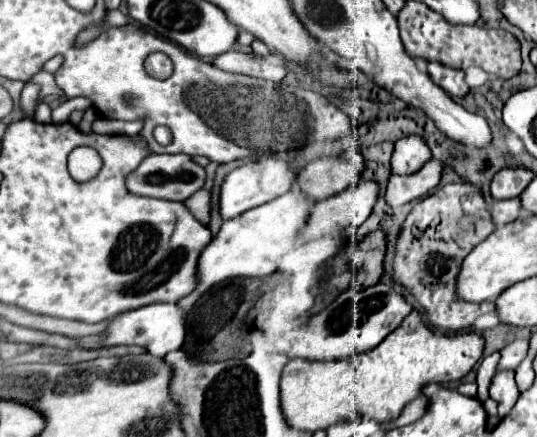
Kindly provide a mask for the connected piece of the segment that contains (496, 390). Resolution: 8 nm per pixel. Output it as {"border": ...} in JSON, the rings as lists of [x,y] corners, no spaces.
{"border":[[[498,372],[492,378],[490,398],[494,398],[498,402],[498,416],[500,418],[510,414],[518,396],[520,396],[520,392],[518,392],[518,386],[514,382],[514,372]]]}

